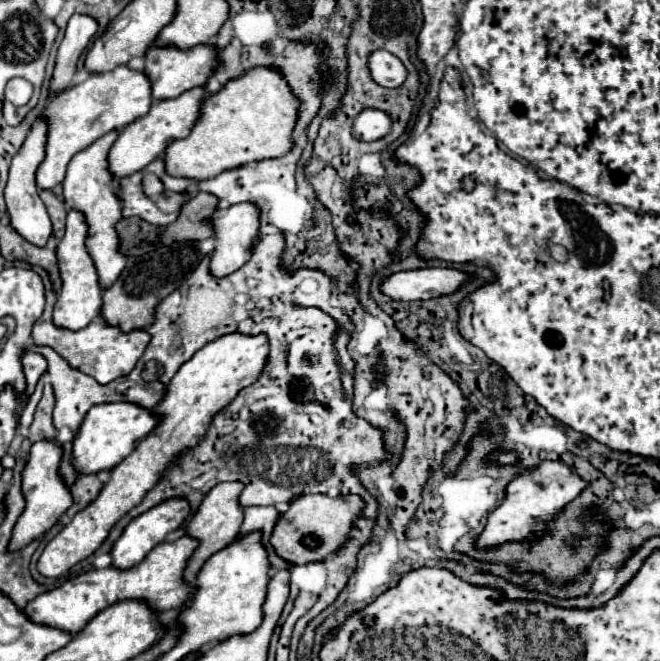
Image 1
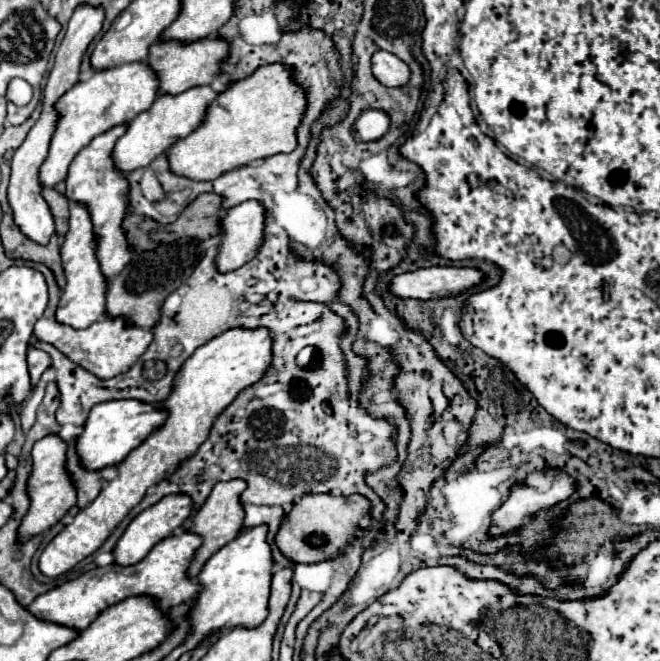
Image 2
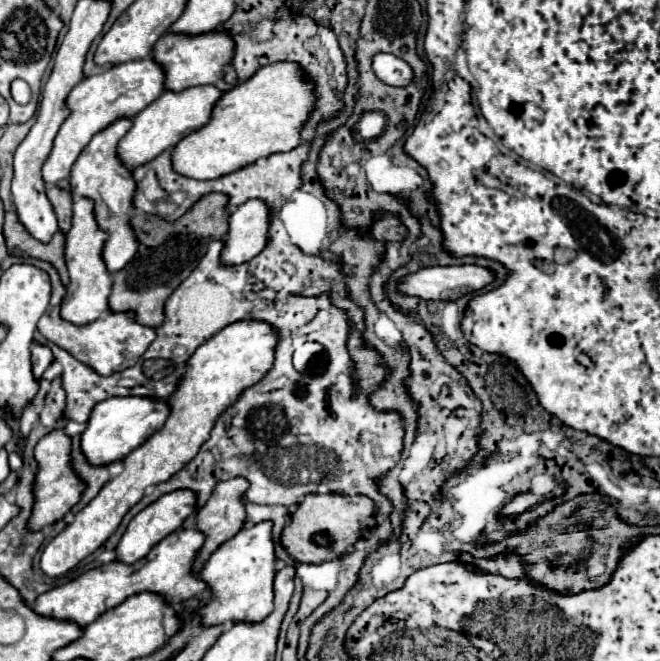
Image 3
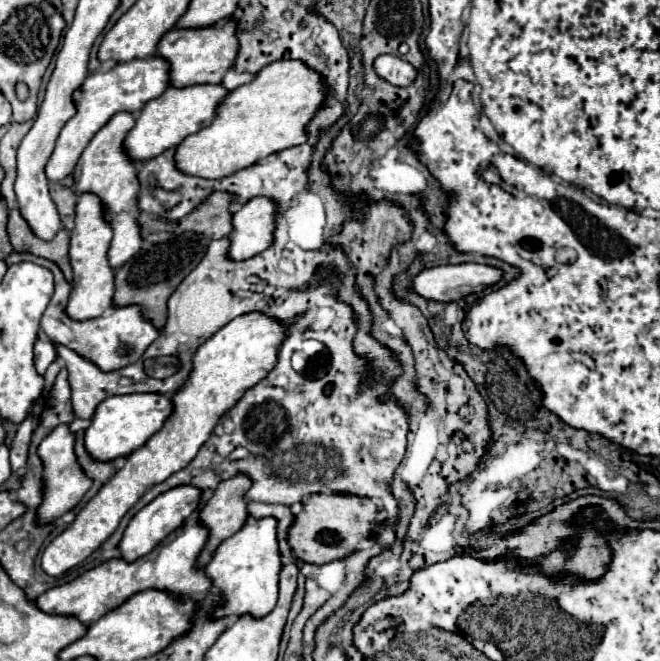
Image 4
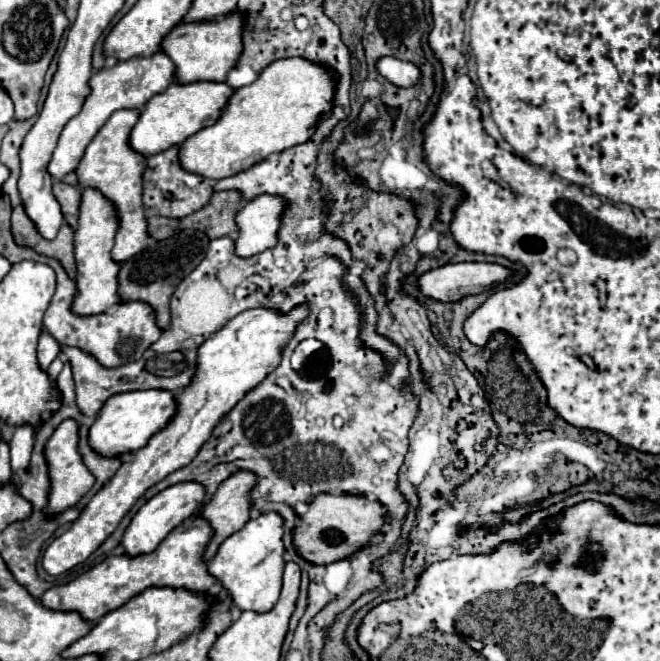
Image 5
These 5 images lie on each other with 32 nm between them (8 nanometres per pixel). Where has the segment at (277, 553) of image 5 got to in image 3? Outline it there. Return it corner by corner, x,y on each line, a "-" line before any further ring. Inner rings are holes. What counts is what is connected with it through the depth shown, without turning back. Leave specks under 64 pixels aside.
260,522
260,524
246,524
232,540
224,542
208,560
208,564
200,572
200,580
208,586
208,596
202,598
202,608
198,612
202,626
218,626
224,622
248,622
256,624
262,622
272,612
272,580
274,580
274,544
270,540
272,534
272,522

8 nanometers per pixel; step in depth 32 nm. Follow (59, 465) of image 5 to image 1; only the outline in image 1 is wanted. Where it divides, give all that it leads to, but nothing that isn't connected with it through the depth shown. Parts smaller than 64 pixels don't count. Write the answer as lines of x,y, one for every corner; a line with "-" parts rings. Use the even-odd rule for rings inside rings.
52,440
36,442
30,448
30,456
28,456
26,466
22,470
22,496
26,500
26,506
24,506
24,512
18,516
18,520
14,524
10,542
6,546
8,552
22,550
32,540
40,538
48,528
52,528
58,522
58,518
72,504
70,490
64,486
64,482
58,476
58,464
60,464
60,460
62,460
62,448
56,446

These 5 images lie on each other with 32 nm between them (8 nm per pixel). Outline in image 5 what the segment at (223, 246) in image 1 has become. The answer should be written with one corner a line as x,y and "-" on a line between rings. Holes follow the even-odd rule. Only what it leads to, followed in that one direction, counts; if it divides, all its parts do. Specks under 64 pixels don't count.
258,196
246,202
236,214
238,232
234,236
234,254
240,258
250,258
254,254
264,252
266,248
274,248
278,242
278,226
280,226
282,208
284,208
284,200
280,200
278,196

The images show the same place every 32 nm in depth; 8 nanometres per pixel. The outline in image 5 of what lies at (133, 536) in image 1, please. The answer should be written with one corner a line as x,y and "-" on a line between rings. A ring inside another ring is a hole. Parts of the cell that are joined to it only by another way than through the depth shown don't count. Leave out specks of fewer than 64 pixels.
196,482
176,484
176,486
166,488
164,492
156,494
152,500
148,500
148,504
144,504
136,512
136,516
130,522
130,526
126,528
124,538
122,538
124,554
130,556
130,558
134,558
134,556
152,552
178,524
182,524
186,518
190,518
200,508
202,500
204,500
204,486
196,484

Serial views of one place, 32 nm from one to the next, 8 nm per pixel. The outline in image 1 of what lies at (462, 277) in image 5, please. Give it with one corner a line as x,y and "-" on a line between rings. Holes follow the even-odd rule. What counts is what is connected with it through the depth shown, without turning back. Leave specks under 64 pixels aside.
420,268
386,276
380,282
380,290
392,300
428,300
456,292
466,280
468,276
454,268

